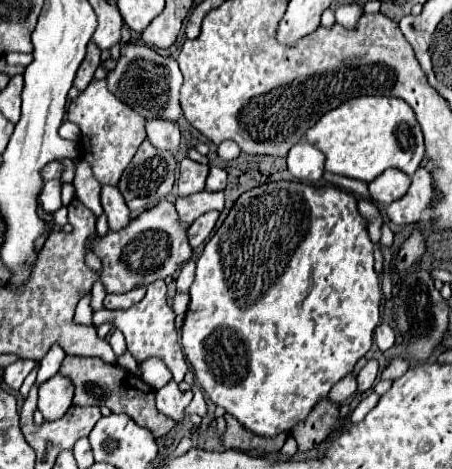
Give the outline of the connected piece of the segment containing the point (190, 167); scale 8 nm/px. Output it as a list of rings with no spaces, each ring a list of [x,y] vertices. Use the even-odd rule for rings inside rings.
[[[185,157],[179,163],[179,179],[177,179],[179,195],[191,195],[195,191],[203,191],[207,171],[209,171],[209,165],[201,165],[201,163]]]

